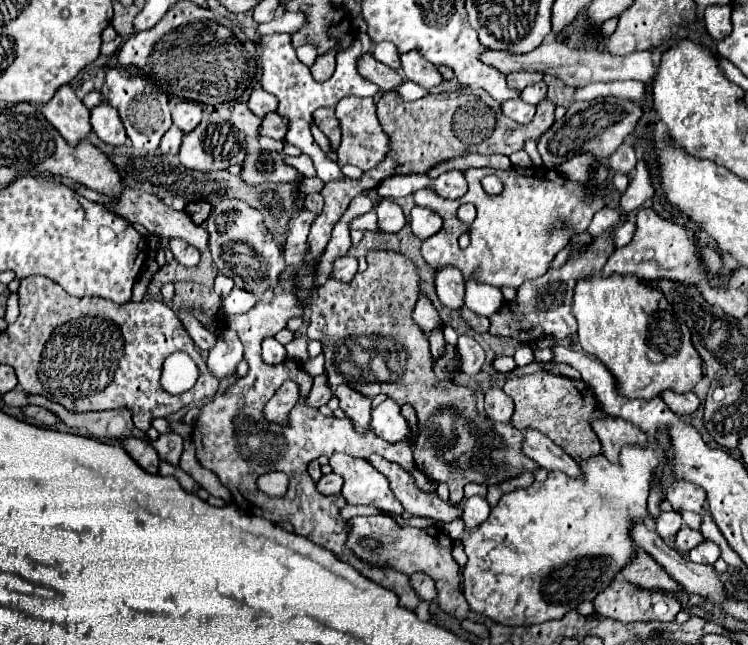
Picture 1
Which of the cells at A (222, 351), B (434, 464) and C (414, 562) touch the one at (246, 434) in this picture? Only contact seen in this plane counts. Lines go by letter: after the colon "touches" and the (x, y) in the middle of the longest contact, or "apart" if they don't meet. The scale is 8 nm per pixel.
A: touches (237, 337)
B: touches (412, 455)
C: touches (399, 571)

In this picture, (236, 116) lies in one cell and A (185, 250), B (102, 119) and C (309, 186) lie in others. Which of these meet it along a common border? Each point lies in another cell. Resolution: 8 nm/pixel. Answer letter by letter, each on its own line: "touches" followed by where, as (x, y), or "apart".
A: apart
B: apart
C: apart

